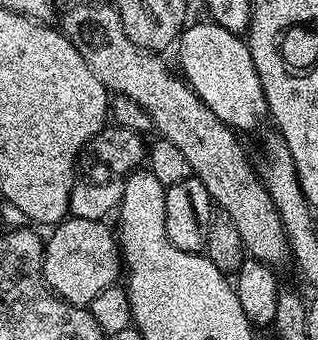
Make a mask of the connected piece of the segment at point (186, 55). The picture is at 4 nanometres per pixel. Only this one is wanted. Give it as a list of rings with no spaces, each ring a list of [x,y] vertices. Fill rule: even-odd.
[[[212,20],[204,21],[188,23],[180,32],[178,71],[217,118],[236,131],[251,130],[268,113],[260,76],[253,65],[251,47],[238,33],[225,30]]]

